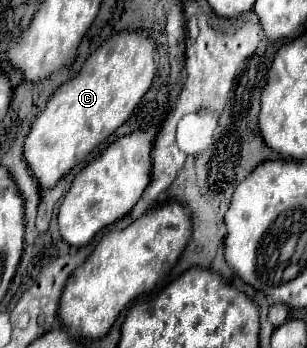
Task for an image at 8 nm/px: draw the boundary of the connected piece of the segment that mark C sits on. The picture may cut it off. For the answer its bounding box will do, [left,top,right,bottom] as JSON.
[25,32,157,188]

